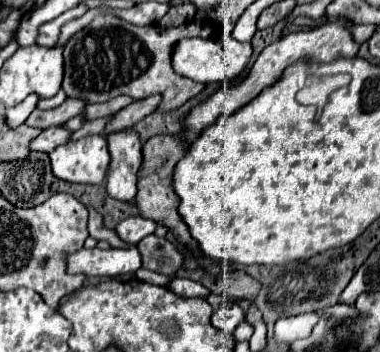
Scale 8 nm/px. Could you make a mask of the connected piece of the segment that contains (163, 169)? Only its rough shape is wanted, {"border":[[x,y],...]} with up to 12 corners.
{"border":[[152,136],[142,148],[134,204],[200,254],[172,188],[184,156],[178,136]]}

